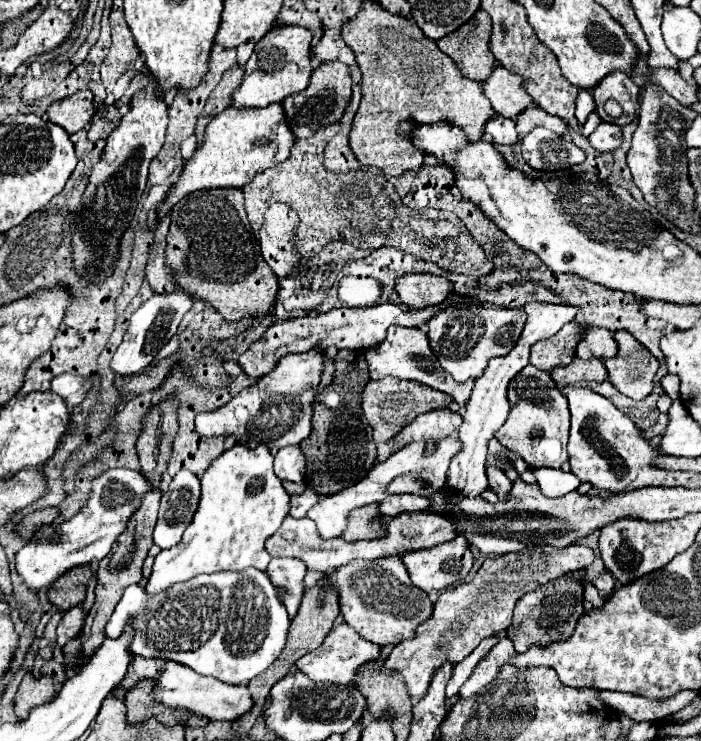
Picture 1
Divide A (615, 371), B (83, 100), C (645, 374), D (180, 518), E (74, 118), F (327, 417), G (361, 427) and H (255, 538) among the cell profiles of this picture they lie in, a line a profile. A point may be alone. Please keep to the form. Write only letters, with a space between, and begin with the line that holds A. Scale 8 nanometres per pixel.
A C
B E
D
F G
H

